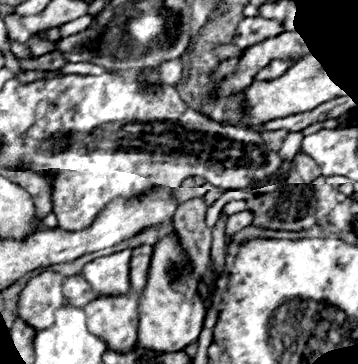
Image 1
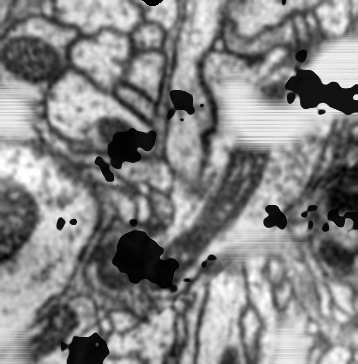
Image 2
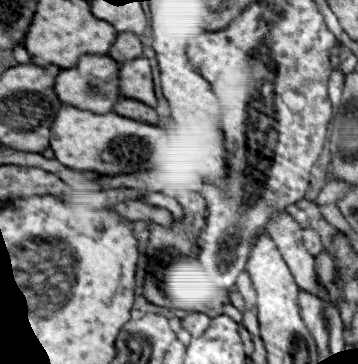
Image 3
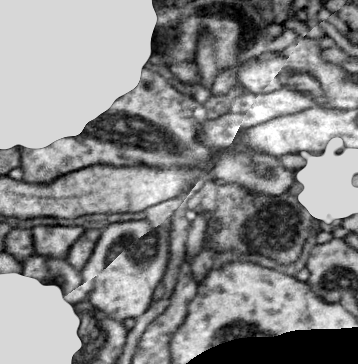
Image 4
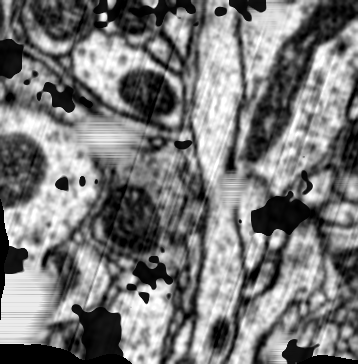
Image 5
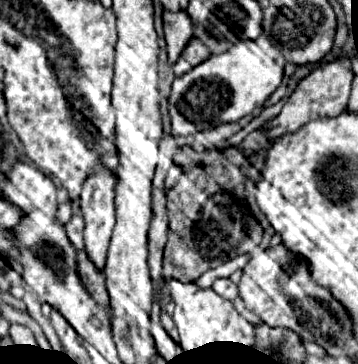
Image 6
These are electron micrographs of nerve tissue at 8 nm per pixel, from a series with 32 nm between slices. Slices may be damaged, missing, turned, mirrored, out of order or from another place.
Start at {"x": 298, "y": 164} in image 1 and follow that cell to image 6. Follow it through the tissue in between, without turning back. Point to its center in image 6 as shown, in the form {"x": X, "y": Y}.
{"x": 224, "y": 288}

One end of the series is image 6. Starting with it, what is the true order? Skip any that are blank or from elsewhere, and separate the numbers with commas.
6, 5, 4, 3, 2, 1

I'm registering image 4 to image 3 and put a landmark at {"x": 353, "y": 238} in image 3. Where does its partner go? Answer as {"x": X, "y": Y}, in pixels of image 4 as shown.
{"x": 255, "y": 64}

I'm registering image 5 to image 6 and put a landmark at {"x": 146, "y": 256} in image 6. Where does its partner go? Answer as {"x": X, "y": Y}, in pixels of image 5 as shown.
{"x": 204, "y": 252}

